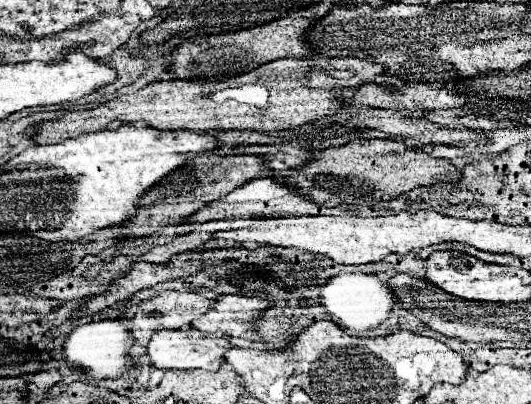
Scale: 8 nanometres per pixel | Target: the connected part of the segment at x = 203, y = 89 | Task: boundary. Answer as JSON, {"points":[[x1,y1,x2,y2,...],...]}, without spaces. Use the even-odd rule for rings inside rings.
{"points":[[314,53,314,55,306,57,306,59,280,59,280,61,274,61,274,63,266,63,266,65,262,65,262,67,250,71,250,73,244,73,244,75,232,77,232,79,224,79,224,81,220,81,220,83,218,83,218,81,216,81,216,83,192,83,192,81,180,81,180,79,178,79,178,81,176,81,176,79,174,79,174,81,156,81,156,83,150,83,150,85,146,85,146,87,142,87,142,89,138,89,138,91,134,91,134,93,124,93,124,95,120,95,120,97,116,97,116,99,112,99,112,101,108,101,108,103,102,103,102,105,98,105,98,107,94,107,94,109,68,111,68,113,66,113,64,117,60,117,60,119,36,123,36,125,34,125,32,141,34,141,36,145,60,143,60,141,64,141,64,139,78,137,78,135,88,133,88,131,106,129,108,123,112,123,112,121,122,121,122,123,138,123,138,121,144,121,144,123,148,123,148,125,152,125,152,127,156,127,156,129,190,129,190,131,198,131,198,129,202,129,202,131,210,131,210,129,254,129,254,131,280,131,280,129,290,129,290,127,304,125,304,123,312,123,312,121,316,121,316,119,320,119,320,117,334,115,334,113,340,111,342,103,336,103,336,101,334,101,334,95,330,93,334,87,338,87,338,81,334,81,334,77,330,77,330,75,340,73,340,75,344,77,344,83,340,83,340,87,358,87,358,85,362,85,362,83,354,83,354,59,358,59,358,57,344,59,342,63,336,63,336,59,334,59,334,63,332,63,330,57,322,57,322,55]]}

